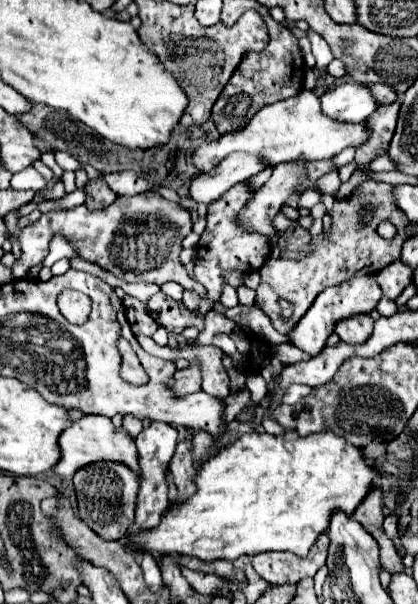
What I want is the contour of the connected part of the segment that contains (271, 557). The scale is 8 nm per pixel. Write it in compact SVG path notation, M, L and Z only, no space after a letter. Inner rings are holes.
M321 534L311 546L307 558L297 558L289 552L261 552L251 558L255 572L269 584L297 584L303 578L313 578L315 572L325 564L329 548L329 536Z

